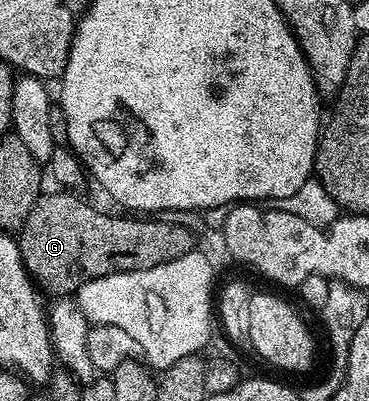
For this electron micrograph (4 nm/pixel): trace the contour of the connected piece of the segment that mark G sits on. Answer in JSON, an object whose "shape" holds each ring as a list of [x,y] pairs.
{"shape":[[[67,190],[44,191],[33,202],[29,218],[25,218],[23,227],[17,233],[19,253],[28,276],[44,293],[52,292],[52,297],[67,298],[78,293],[85,282],[118,272],[136,272],[146,268],[165,266],[182,256],[192,255],[195,236],[183,224],[174,224],[171,218],[136,218],[131,214],[110,216],[107,212],[98,212],[91,204],[78,200],[78,195]]]}

